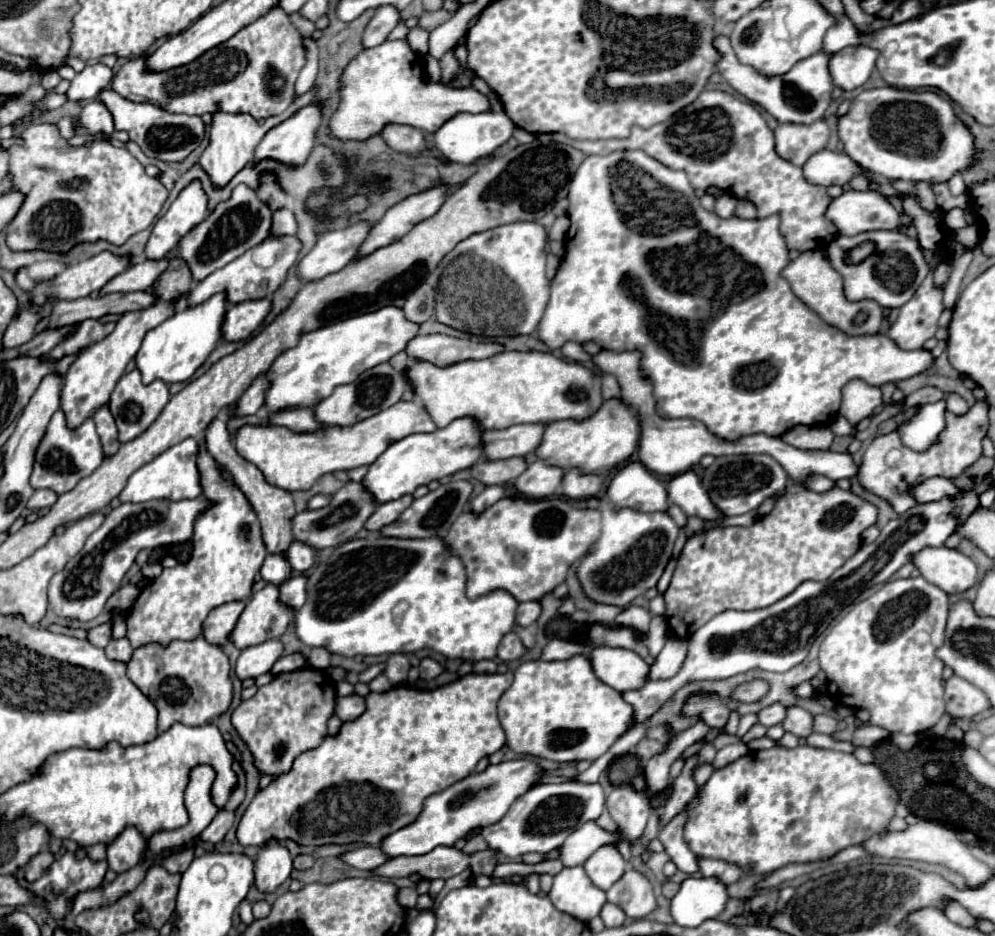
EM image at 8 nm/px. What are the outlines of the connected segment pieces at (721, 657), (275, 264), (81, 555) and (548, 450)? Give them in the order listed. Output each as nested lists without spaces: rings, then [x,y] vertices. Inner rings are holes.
[[[961,491],[955,499],[941,499],[937,503],[923,503],[923,505],[915,505],[913,509],[909,509],[907,513],[903,513],[903,517],[897,517],[893,521],[889,521],[883,529],[881,535],[877,537],[877,541],[863,545],[843,567],[839,567],[829,579],[825,581],[803,581],[793,593],[789,593],[787,597],[779,599],[777,603],[765,607],[765,609],[757,609],[757,611],[723,611],[719,615],[715,615],[709,623],[705,623],[703,627],[699,627],[691,637],[689,637],[689,651],[687,651],[687,659],[681,667],[681,671],[667,681],[647,681],[641,689],[633,689],[623,693],[623,699],[627,703],[633,705],[635,715],[637,715],[637,723],[649,719],[655,711],[659,711],[659,707],[685,683],[689,681],[703,681],[703,679],[727,679],[739,673],[745,673],[749,669],[763,669],[763,671],[789,671],[791,667],[799,665],[807,653],[809,647],[813,645],[813,641],[827,629],[827,625],[841,613],[843,607],[851,605],[865,589],[871,589],[873,585],[885,583],[887,579],[891,579],[891,575],[903,567],[905,563],[911,561],[913,555],[917,555],[921,549],[925,547],[941,547],[945,543],[945,539],[955,531],[955,527],[973,511],[973,507],[979,505],[977,493],[975,491]]]
[[[283,235],[283,237],[269,237],[263,243],[259,243],[257,247],[245,251],[241,257],[237,257],[235,261],[227,263],[225,267],[217,269],[213,275],[209,275],[205,281],[193,285],[187,301],[189,305],[193,303],[203,303],[205,299],[209,299],[215,293],[225,291],[229,295],[229,303],[239,303],[239,301],[249,301],[249,299],[263,299],[263,297],[271,297],[287,279],[289,269],[297,263],[299,251],[301,251],[303,243],[295,237],[295,235]]]
[[[205,497],[191,501],[185,499],[181,503],[173,503],[167,499],[121,503],[105,517],[103,525],[87,539],[85,547],[65,565],[65,569],[53,575],[49,583],[49,609],[53,609],[59,617],[79,621],[95,619],[105,609],[105,601],[117,591],[121,579],[125,577],[141,549],[189,541],[193,537],[195,521],[211,507],[213,501]]]
[[[607,399],[603,405],[585,419],[563,419],[553,421],[545,429],[541,447],[537,447],[537,457],[545,463],[559,465],[563,469],[579,467],[585,473],[603,473],[619,463],[625,463],[635,451],[639,441],[639,419],[631,405],[621,399]]]

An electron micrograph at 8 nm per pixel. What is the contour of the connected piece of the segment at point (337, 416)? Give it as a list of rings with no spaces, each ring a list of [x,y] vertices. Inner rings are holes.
[[[379,363],[375,367],[371,367],[369,371],[361,373],[357,381],[341,385],[333,391],[333,395],[321,399],[319,403],[313,405],[313,415],[319,423],[323,425],[353,425],[361,419],[367,419],[391,405],[395,405],[397,401],[401,401],[405,391],[405,377],[393,369],[389,363]]]

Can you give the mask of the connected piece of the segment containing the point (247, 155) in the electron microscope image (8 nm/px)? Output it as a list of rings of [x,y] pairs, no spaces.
[[[311,89],[305,93],[305,95],[297,97],[283,114],[272,116],[266,119],[264,123],[259,123],[259,121],[257,121],[255,117],[251,117],[249,113],[223,113],[221,109],[213,111],[213,113],[211,113],[211,125],[209,125],[209,133],[211,133],[211,135],[209,135],[209,145],[207,145],[207,149],[203,151],[203,155],[199,157],[201,167],[209,173],[209,177],[213,179],[213,183],[215,183],[217,187],[227,185],[227,183],[231,181],[231,177],[233,177],[237,171],[241,171],[241,169],[247,165],[247,161],[253,157],[255,147],[261,143],[263,135],[265,135],[269,129],[289,118],[295,111],[301,109],[301,107],[310,104],[316,95],[317,89]]]

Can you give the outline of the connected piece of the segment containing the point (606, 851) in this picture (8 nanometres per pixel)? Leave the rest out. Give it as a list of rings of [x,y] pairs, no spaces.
[[[603,845],[585,861],[585,871],[595,887],[607,891],[625,873],[625,859],[615,845]]]

